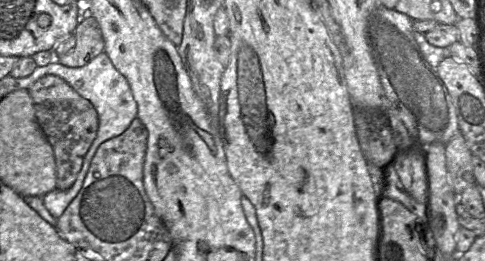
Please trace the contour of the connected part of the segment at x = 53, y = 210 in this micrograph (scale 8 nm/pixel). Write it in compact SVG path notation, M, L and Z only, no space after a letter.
M90 146L89 150L84 156L82 168L79 171L73 185L67 190L54 189L42 197L44 206L54 218L59 218L60 215L63 214L67 206L79 193L90 167L91 160L95 155L95 151L97 151L97 148L91 147L92 146Z

